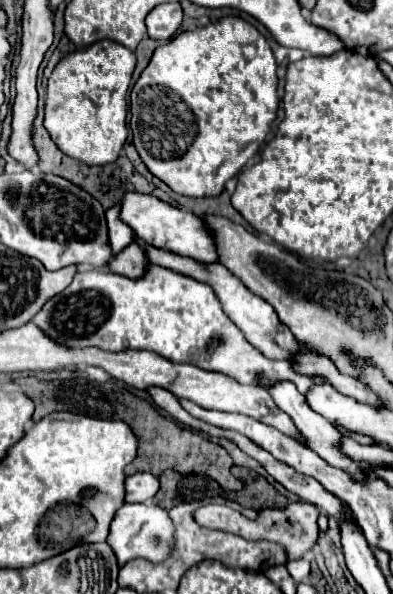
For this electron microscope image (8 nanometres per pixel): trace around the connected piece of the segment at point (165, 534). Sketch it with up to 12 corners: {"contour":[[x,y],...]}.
{"contour":[[124,504],[108,546],[118,566],[172,556],[174,522],[158,504]]}

